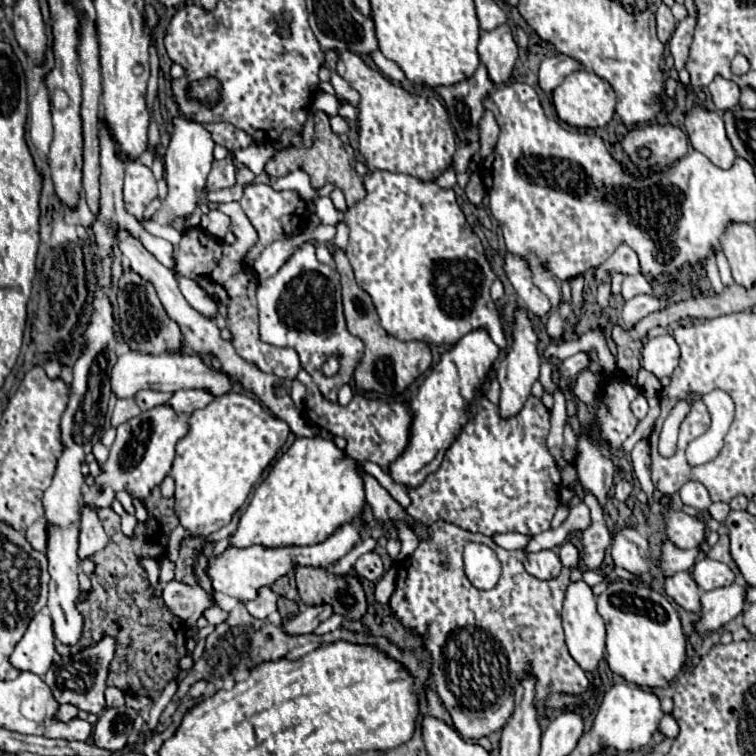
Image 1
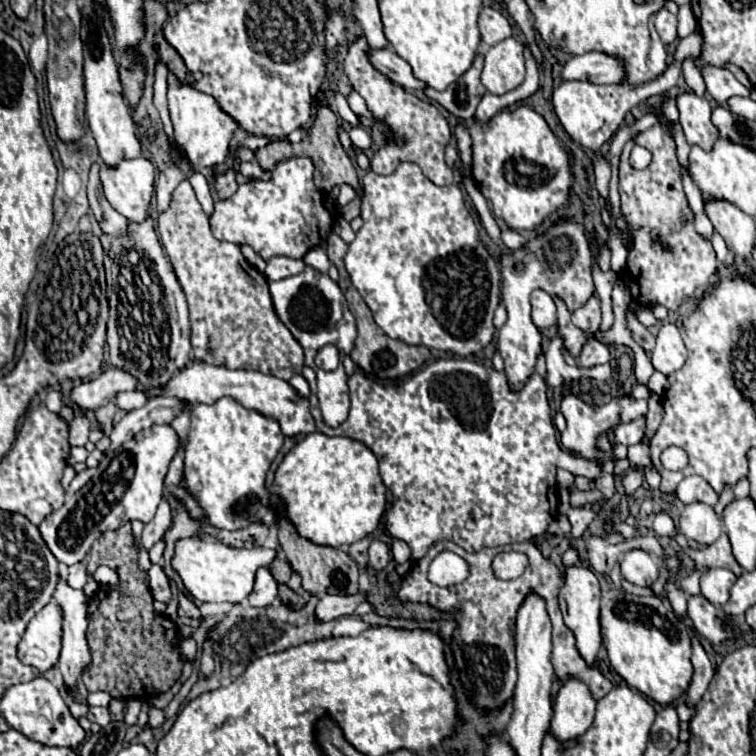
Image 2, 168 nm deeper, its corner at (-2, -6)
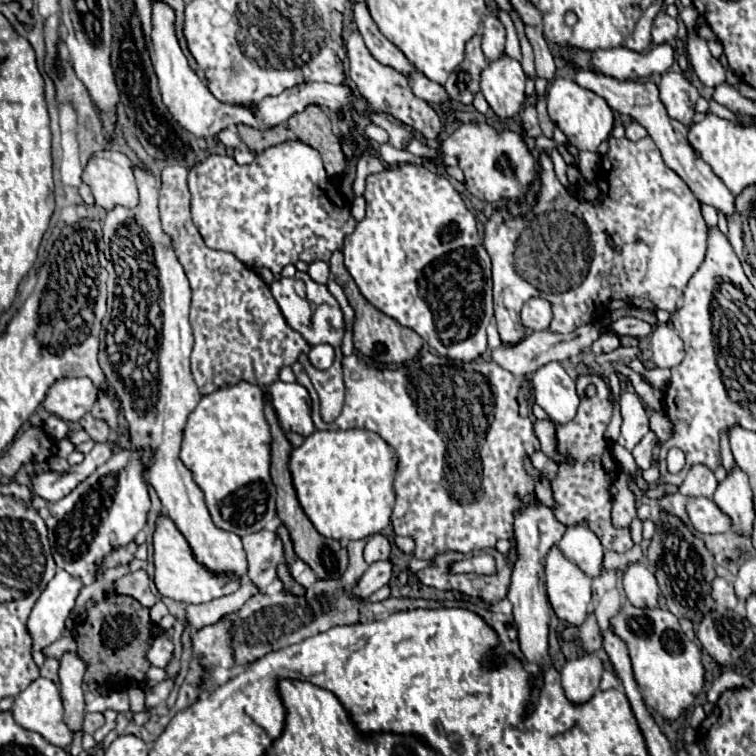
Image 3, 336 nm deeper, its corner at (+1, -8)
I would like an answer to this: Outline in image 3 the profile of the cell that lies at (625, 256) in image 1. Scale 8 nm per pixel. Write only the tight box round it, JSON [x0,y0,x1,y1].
[547,79,613,151]

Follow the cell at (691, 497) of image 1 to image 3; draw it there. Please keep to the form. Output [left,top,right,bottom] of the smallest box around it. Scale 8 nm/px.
[679,465,717,497]

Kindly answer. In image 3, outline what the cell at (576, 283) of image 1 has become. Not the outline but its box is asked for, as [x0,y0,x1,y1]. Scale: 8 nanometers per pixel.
[591,331,621,353]

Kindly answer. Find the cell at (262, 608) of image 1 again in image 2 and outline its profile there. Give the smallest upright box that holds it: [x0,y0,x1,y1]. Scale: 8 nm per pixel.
[248,567,278,607]

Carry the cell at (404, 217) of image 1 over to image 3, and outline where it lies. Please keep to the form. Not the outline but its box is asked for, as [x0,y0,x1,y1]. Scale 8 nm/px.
[343,165,493,361]

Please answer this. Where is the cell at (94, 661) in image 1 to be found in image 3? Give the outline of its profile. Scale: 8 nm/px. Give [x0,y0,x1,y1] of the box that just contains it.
[83,713,105,735]

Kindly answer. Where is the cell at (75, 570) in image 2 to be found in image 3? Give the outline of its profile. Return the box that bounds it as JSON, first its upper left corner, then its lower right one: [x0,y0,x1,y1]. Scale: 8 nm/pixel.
[27,571,83,665]

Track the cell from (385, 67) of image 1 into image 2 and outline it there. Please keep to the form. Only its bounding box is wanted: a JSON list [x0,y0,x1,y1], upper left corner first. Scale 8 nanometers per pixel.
[424,55,486,119]

